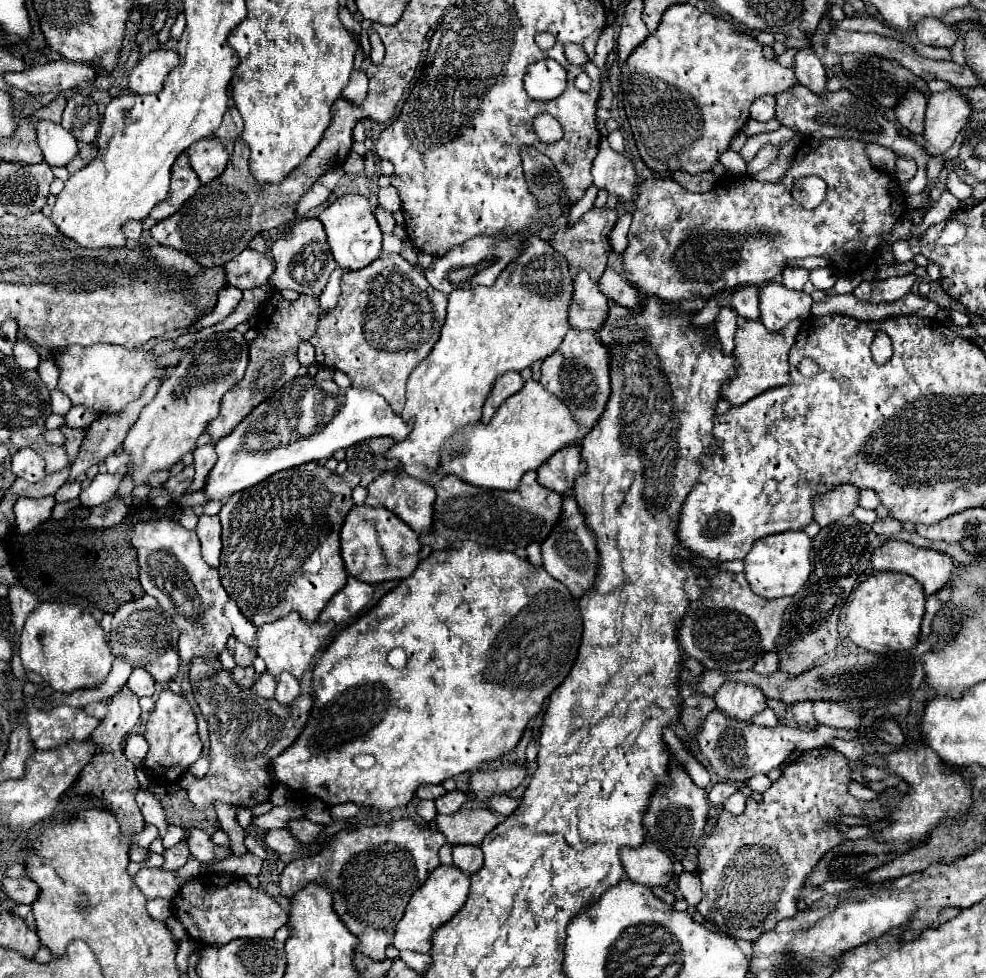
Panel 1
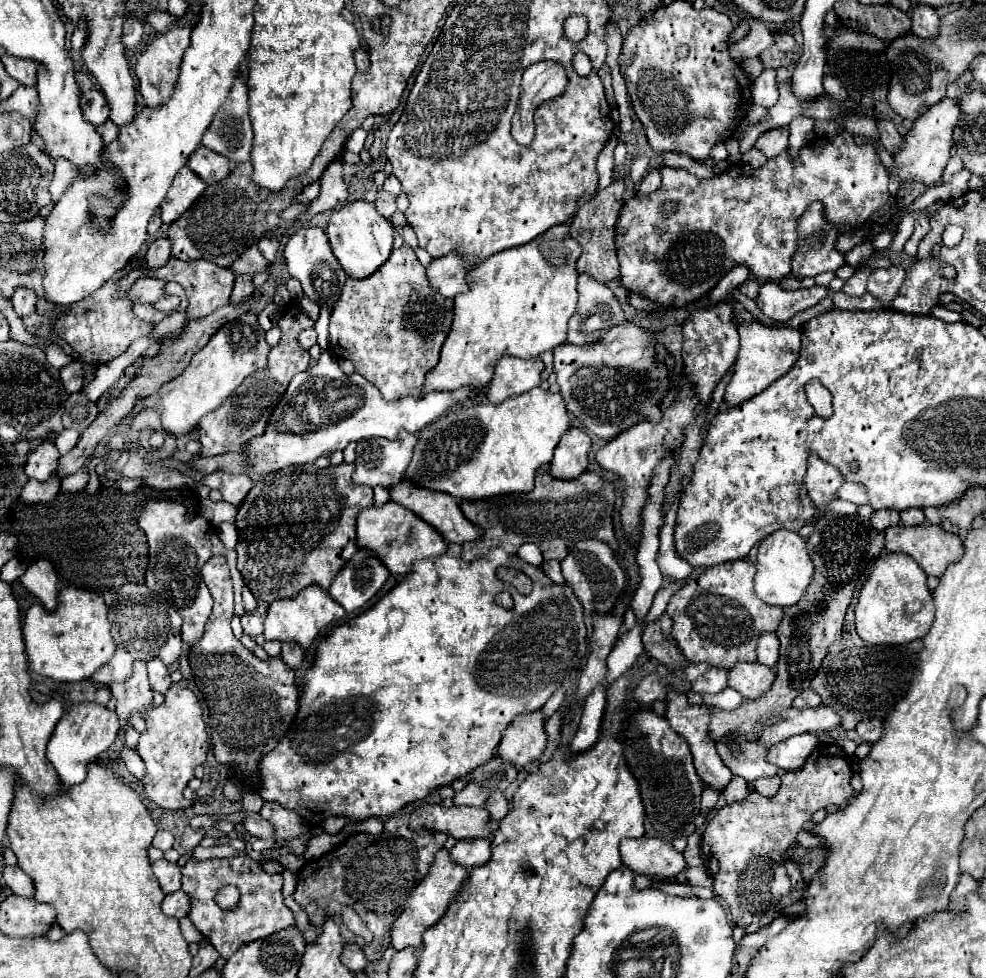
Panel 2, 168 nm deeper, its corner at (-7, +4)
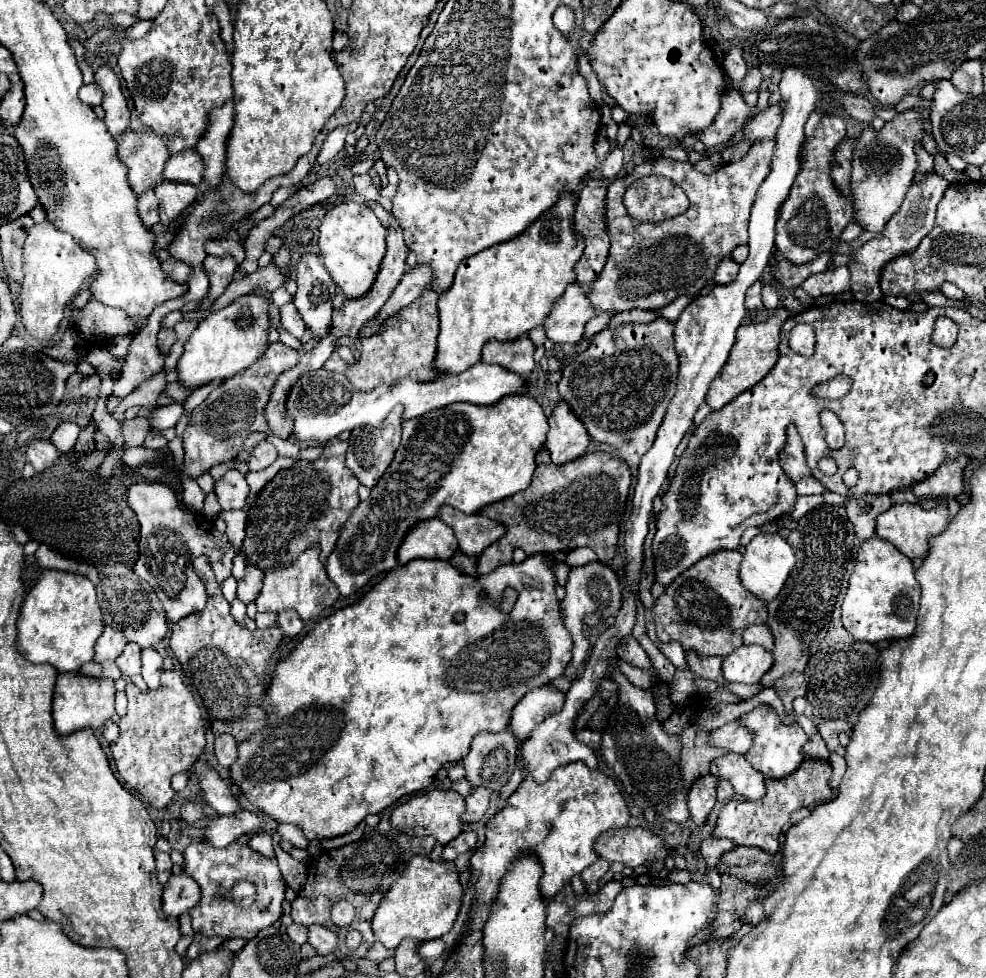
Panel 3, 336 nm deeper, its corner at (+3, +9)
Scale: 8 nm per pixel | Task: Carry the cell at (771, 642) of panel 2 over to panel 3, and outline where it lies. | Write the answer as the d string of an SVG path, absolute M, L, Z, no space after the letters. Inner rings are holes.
M752 625L744 631L744 643L746 645L762 645L764 649L770 649L772 651L772 643L774 643L774 637L772 637L772 631L768 625Z

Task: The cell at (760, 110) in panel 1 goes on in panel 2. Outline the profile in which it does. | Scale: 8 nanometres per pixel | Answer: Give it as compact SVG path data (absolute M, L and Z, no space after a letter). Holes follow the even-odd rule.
M766 68L758 78L752 80L752 102L764 108L772 108L778 102L778 88L776 88L776 70Z

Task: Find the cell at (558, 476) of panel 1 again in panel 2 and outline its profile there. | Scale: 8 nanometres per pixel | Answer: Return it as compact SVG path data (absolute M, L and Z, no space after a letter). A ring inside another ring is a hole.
M570 428L554 450L554 458L550 462L550 474L558 480L574 480L588 466L588 450L590 438L586 432L578 428Z

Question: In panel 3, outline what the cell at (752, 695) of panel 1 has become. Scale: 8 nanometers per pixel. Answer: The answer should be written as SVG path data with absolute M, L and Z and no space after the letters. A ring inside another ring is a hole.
M742 645L724 659L722 671L728 681L760 683L760 679L772 665L774 659L770 651L760 645Z

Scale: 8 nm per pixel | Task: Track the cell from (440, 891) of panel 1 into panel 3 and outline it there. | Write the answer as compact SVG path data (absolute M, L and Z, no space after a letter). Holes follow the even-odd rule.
M416 855L408 861L402 875L390 885L380 907L372 917L374 935L388 947L396 949L402 939L414 937L420 941L430 941L446 935L460 913L464 889L456 865L452 861L432 861L430 857Z

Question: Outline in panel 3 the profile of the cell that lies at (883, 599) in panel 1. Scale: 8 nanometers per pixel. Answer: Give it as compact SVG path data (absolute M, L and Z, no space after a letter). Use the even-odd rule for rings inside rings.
M878 535L864 541L860 545L858 561L848 583L848 593L842 603L842 623L856 641L894 641L914 633L920 585L914 577L912 561L896 547Z

